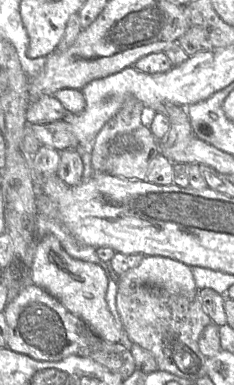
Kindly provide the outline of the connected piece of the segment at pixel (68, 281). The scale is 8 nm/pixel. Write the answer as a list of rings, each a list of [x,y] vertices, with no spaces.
[[[51,233],[36,237],[32,282],[46,290],[69,312],[82,319],[103,340],[110,343],[121,341],[124,325],[116,306],[116,281],[109,278],[101,266],[70,256]]]

